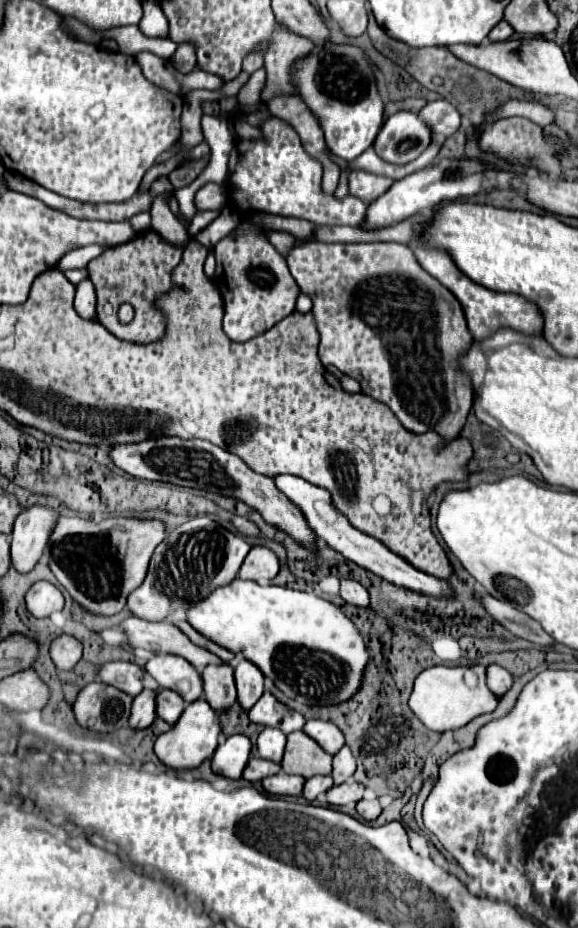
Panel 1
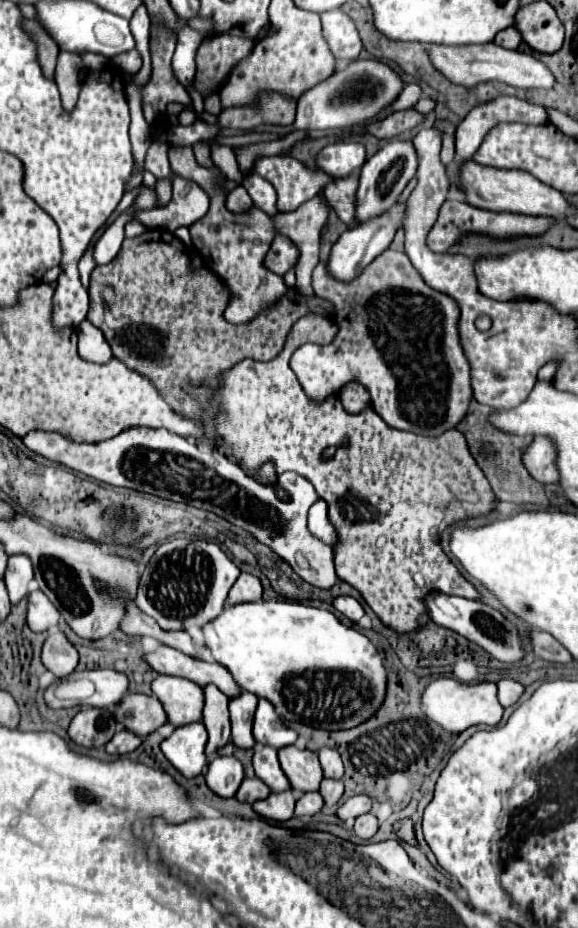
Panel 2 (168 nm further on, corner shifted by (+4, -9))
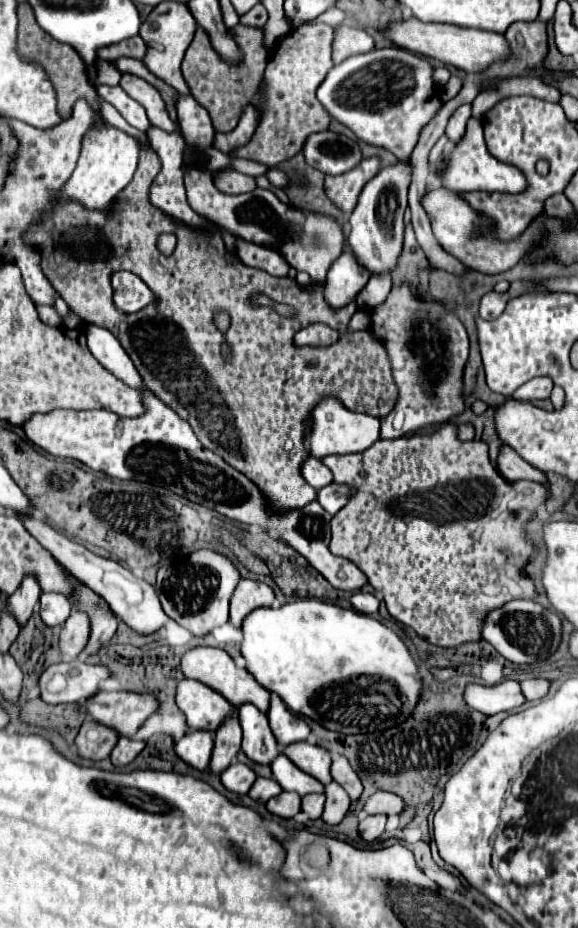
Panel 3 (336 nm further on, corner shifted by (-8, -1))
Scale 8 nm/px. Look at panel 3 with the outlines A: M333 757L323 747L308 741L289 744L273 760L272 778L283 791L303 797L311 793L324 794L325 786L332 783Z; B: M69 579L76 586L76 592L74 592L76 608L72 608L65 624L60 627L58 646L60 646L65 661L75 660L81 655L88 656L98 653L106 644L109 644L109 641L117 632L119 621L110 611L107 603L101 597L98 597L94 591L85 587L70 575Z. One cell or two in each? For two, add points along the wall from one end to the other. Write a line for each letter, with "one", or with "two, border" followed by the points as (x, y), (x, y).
A: two, border (282, 751), (296, 766), (325, 785)
B: two, border (75, 608), (84, 612), (88, 616), (90, 623), (88, 639), (82, 649), (82, 654)

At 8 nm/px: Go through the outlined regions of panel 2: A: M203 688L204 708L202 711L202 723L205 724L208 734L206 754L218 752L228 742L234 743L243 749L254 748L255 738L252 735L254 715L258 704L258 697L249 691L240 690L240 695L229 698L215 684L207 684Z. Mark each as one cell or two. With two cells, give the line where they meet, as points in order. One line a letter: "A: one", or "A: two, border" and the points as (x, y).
A: two, border (230, 698), (227, 709), (229, 712), (231, 740)

